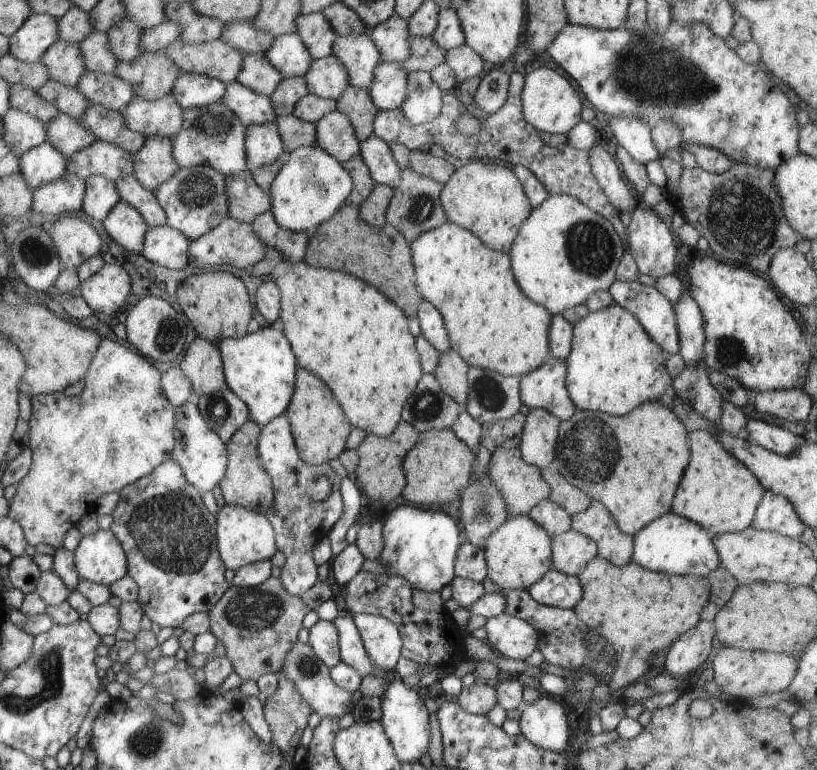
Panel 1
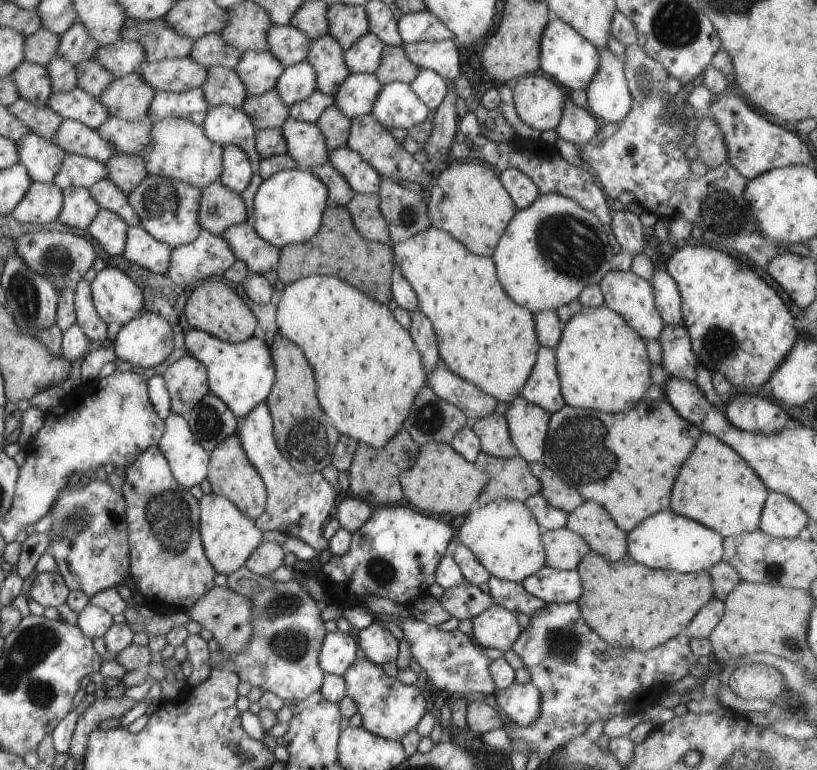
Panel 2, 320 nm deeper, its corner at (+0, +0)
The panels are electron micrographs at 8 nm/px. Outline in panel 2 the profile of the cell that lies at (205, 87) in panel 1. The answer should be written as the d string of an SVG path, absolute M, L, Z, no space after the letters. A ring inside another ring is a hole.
M201 88L184 93L158 91L150 103L147 116L152 122L166 117L180 117L201 125L209 108Z

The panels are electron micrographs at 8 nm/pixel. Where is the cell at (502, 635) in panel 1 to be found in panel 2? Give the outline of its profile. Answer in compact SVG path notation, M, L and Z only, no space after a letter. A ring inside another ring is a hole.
M493 604L475 616L471 637L483 648L496 648L503 654L511 649L521 633L516 614L503 606Z

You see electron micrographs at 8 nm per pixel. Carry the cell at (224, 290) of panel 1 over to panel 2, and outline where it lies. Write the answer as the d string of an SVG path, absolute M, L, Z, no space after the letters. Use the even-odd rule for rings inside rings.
M206 280L191 291L185 304L185 314L193 329L207 332L229 343L248 340L259 325L256 315L250 311L246 302L224 282L218 280Z

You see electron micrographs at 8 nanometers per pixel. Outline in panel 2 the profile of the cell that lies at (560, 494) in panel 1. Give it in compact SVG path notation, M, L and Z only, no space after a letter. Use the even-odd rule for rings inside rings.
M542 461L528 464L532 474L541 482L541 493L548 504L569 515L585 501L583 496L575 488L572 488L572 485L566 484L558 474Z

